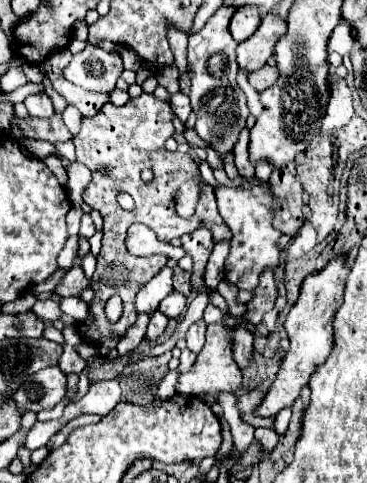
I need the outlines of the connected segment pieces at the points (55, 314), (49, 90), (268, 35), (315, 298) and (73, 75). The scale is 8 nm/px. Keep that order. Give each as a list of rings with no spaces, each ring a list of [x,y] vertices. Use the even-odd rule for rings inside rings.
[[[52,299],[39,300],[33,304],[33,312],[43,320],[43,322],[53,322],[61,316],[59,304]]]
[[[47,76],[44,77],[42,83],[45,86],[45,93],[52,100],[55,113],[62,114],[68,105],[67,101],[54,90],[54,88],[51,86],[51,81],[49,78],[47,78]]]
[[[265,12],[257,32],[237,46],[237,64],[247,72],[263,68],[273,56],[273,48],[277,40],[285,34],[285,28],[287,22],[279,14]]]
[[[337,256],[321,272],[313,272],[303,280],[299,298],[285,318],[289,348],[281,358],[277,378],[273,380],[271,388],[261,398],[255,410],[259,416],[275,418],[283,408],[293,406],[293,402],[299,396],[299,390],[309,384],[309,378],[315,372],[315,368],[323,364],[323,360],[327,360],[329,354],[333,352],[333,318],[343,302],[347,274],[349,274],[349,268],[345,266],[345,258]]]
[[[87,44],[77,52],[71,64],[63,70],[65,78],[85,90],[111,92],[123,72],[123,60],[117,52],[107,52],[99,46]]]

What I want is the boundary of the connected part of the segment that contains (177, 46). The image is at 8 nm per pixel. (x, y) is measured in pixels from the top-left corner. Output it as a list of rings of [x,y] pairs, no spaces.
[[[169,28],[169,46],[173,48],[179,72],[187,72],[187,34],[179,28]]]

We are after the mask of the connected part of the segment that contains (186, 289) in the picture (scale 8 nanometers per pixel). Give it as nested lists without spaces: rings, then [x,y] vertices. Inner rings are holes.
[[[179,266],[173,268],[173,288],[185,296],[191,294],[191,274],[189,272],[183,272]]]

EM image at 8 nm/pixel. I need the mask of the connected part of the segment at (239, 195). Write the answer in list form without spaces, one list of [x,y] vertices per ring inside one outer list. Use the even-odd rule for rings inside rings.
[[[253,184],[251,188],[219,186],[215,190],[215,198],[219,214],[231,230],[231,252],[225,260],[225,278],[241,290],[251,290],[257,286],[259,274],[265,268],[277,268],[279,264],[279,250],[275,248],[275,242],[281,236],[281,232],[277,232],[271,224],[271,190],[267,184]]]

